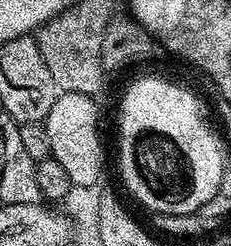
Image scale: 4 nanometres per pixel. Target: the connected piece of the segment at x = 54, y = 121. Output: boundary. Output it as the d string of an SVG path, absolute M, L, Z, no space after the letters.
M60 93L55 99L53 108L49 108L45 125L49 134L51 155L62 164L68 174L72 187L91 186L103 174L104 140L95 128L101 122L99 106L96 99L89 94Z

